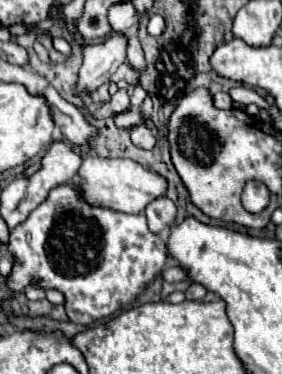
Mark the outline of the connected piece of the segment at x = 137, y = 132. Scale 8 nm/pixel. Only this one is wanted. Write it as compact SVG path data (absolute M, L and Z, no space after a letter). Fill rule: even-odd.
M135 126L131 130L131 142L143 150L153 150L155 146L155 136L151 134L151 130L147 126Z

